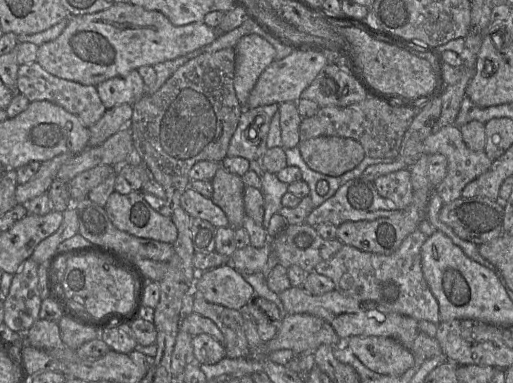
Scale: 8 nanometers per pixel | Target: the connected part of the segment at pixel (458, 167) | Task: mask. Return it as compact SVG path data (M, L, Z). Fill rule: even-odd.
M453 125L441 128L438 132L428 136L423 142L423 154L442 154L447 158L447 174L443 181L435 187L435 191L443 200L443 203L450 203L462 197L463 188L471 181L485 173L492 165L484 151L473 151L463 141L460 129Z

